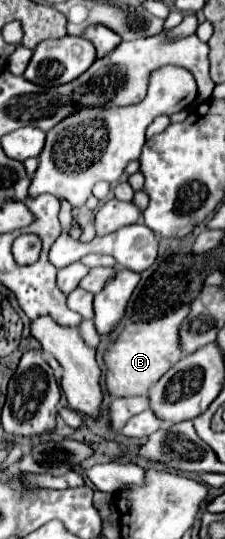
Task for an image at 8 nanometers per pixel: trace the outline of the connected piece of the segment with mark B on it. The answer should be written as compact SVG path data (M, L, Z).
M183 306L175 310L173 314L153 320L153 322L137 322L125 326L125 330L119 334L115 344L105 354L107 364L107 390L111 396L145 396L149 388L183 358L181 338L179 330L189 316L191 306Z

